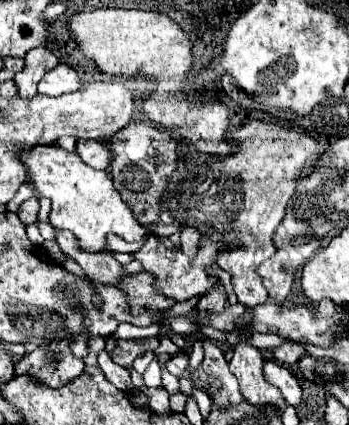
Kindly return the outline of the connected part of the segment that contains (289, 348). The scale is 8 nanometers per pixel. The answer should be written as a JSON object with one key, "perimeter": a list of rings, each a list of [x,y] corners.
{"perimeter":[[[283,342],[281,346],[273,348],[273,356],[275,360],[285,360],[285,364],[293,366],[305,356],[305,348],[297,342]]]}

